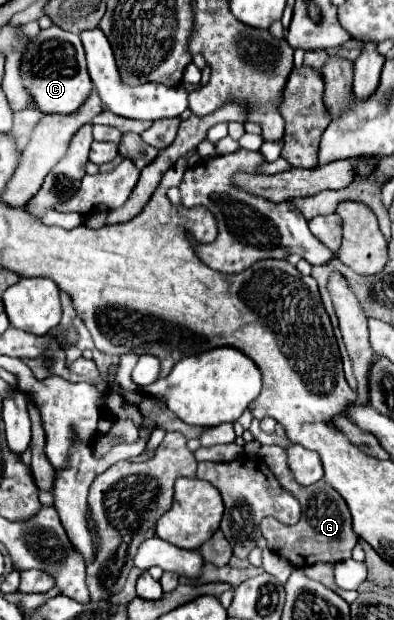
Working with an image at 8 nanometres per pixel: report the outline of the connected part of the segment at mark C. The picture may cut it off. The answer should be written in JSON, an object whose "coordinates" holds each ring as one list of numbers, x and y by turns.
{"coordinates":[[53,25,49,29,43,29,29,45,23,55,21,63,23,83,33,95,33,103,37,109,45,113,73,113,87,101,93,89,93,81,87,73,85,65,85,51,81,45,79,35,63,31,61,27]]}

